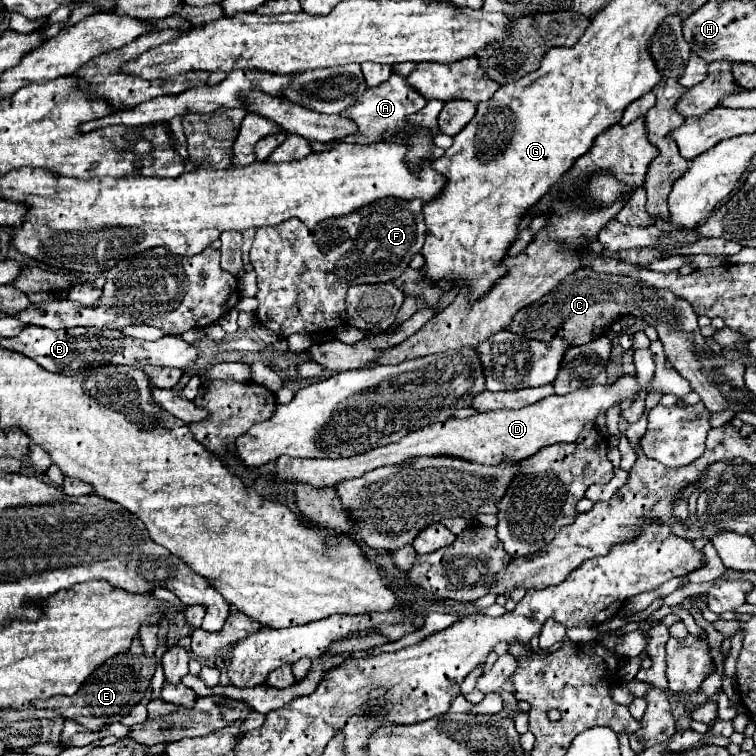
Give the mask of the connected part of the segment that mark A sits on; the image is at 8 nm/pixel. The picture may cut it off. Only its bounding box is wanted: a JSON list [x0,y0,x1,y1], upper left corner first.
[342,73,426,143]

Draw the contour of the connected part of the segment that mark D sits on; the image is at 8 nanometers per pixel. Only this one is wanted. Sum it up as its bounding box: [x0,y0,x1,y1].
[276,373,642,487]

